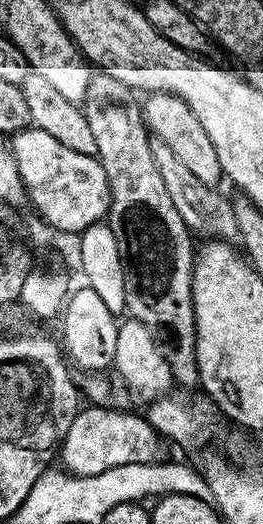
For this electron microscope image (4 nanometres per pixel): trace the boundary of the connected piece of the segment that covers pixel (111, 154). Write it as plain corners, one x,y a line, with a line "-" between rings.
99,70
92,75
81,107
97,142
97,159
105,170
105,178
109,178
111,209
106,219
120,251
126,313
153,334
162,357
169,364
172,381
177,386
196,387
199,371
192,302
195,244
190,228
173,206
164,179
153,162
152,137
143,119
140,97
136,89

